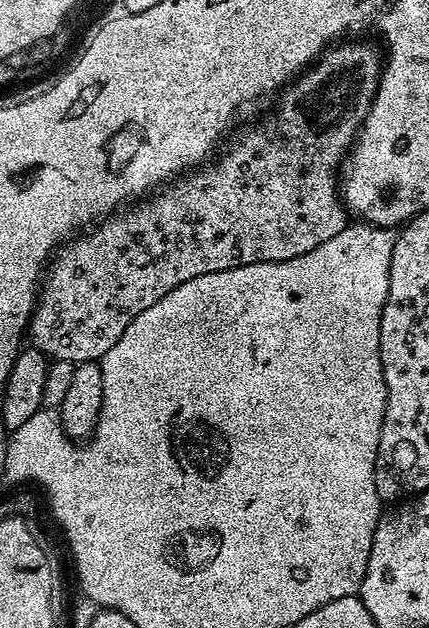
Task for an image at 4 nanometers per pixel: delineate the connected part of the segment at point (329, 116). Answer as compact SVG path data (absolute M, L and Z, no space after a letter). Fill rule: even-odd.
M336 45L327 48L309 68L299 72L285 86L285 89L287 88L286 102L282 105L282 122L279 125L258 125L255 129L248 130L239 141L234 141L227 147L226 153L220 154L218 158L215 156L213 160L201 167L194 167L183 172L169 183L163 184L157 191L135 200L138 202L131 209L123 208L121 211L111 212L109 216L95 224L99 225L91 233L86 233L83 237L68 242L59 253L57 250L45 270L34 311L30 314L28 341L31 342L29 344L33 348L39 349L47 358L59 357L62 361L70 361L69 363L101 362L103 355L112 351L112 347L116 345L116 339L120 339L120 335L124 335L128 323L132 323L132 319L136 319L136 315L140 315L140 311L152 307L152 303L156 303L156 299L160 299L164 295L168 295L168 291L180 287L180 283L188 283L188 279L196 279L196 275L208 275L212 271L224 271L232 267L251 265L257 261L287 261L296 255L304 255L308 251L320 247L320 243L332 239L332 235L340 235L340 231L344 231L348 226L348 219L346 219L348 210L344 204L343 194L340 192L340 166L347 160L348 154L359 136L362 121L370 112L370 104L373 103L374 93L378 89L380 57L377 57L366 45Z

